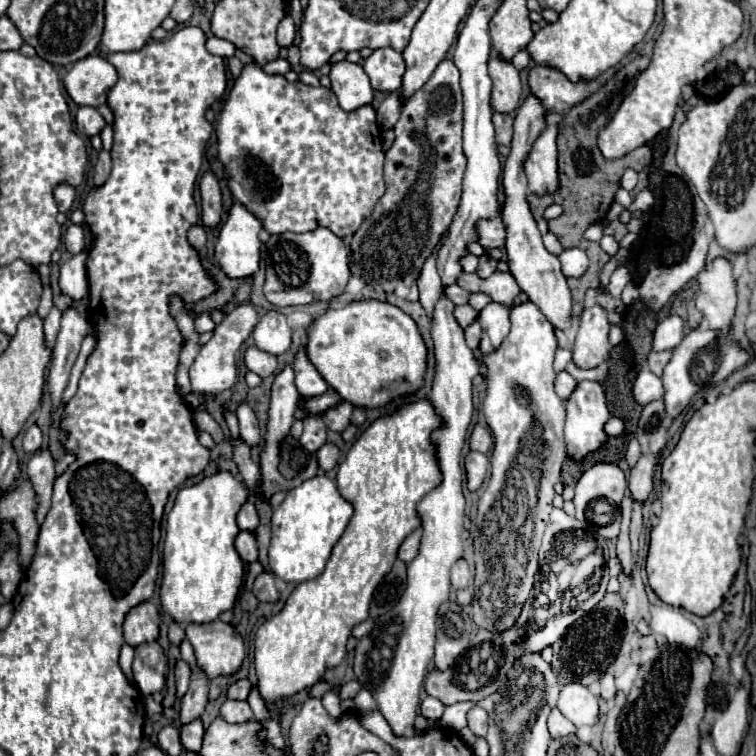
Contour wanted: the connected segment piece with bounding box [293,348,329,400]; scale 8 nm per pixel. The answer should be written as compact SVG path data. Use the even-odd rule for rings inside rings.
M301 348L297 352L293 370L295 370L295 386L297 386L297 392L301 394L301 398L309 400L309 398L321 396L329 390L327 382L321 378L321 374L315 370L315 366L307 360L305 348Z

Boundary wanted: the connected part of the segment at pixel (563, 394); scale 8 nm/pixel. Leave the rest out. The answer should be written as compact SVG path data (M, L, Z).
M565 370L557 374L557 380L555 380L555 392L557 392L557 396L559 396L561 400L567 400L567 398L573 394L575 386L577 386L577 380L575 380L573 376L569 376Z

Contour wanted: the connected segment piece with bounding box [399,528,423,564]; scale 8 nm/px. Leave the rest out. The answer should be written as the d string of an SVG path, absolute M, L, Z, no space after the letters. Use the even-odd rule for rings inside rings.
M417 528L417 530L413 530L413 532L405 538L405 542L401 544L401 548L399 548L399 558L401 558L403 562L409 564L409 562L417 556L419 544L421 544L421 534L423 534L423 528Z

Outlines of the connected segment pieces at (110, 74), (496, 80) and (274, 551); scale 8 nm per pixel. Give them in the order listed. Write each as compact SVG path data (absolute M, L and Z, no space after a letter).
M87 56L75 62L63 78L65 90L79 106L101 106L107 102L107 92L115 86L117 72L103 56Z
M493 54L489 58L489 76L493 82L493 90L491 90L493 110L513 112L517 108L519 96L521 96L519 70L511 62Z
M325 474L305 480L301 486L291 488L287 498L281 502L271 516L271 544L269 544L269 566L271 572L285 582L305 582L317 578L347 528L353 514L351 504L339 494L335 482Z

